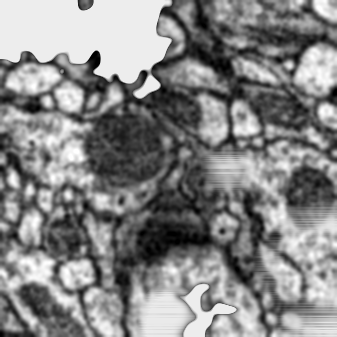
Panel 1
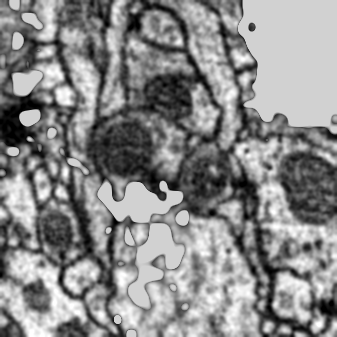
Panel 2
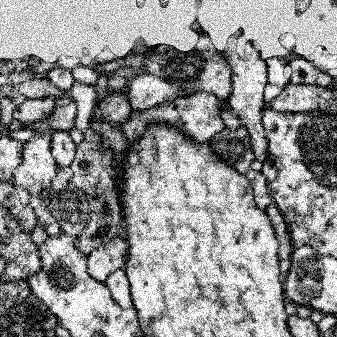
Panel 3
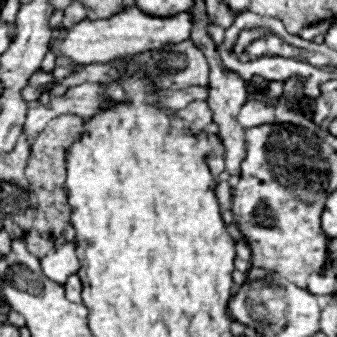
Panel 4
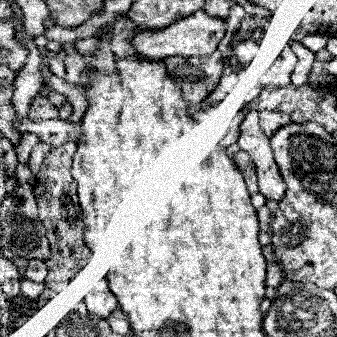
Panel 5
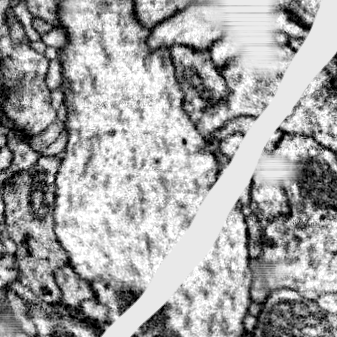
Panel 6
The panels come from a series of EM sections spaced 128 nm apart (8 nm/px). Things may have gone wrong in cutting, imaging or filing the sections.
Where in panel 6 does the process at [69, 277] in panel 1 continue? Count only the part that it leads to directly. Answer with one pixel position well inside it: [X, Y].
[75, 290]

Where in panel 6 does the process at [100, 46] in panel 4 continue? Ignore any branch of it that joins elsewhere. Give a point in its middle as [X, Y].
[199, 25]

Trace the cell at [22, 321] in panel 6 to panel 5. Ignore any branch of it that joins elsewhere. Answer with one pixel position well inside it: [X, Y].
[32, 290]

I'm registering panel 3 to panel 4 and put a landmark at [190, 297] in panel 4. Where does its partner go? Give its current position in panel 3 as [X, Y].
[234, 288]

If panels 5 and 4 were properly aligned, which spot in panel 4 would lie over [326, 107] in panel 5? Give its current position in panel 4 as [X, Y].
[311, 101]

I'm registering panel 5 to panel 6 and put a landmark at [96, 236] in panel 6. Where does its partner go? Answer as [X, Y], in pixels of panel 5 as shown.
[133, 250]

